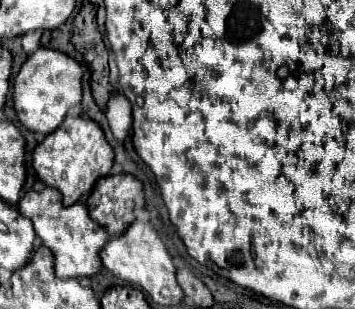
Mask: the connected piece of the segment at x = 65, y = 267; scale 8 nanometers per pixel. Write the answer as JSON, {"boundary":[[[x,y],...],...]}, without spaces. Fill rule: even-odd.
{"boundary":[[[45,187],[43,191],[29,189],[25,195],[19,199],[17,205],[19,213],[27,219],[33,221],[33,229],[41,243],[51,249],[55,261],[55,275],[65,279],[65,277],[89,277],[95,275],[101,267],[99,263],[99,247],[107,243],[107,233],[101,225],[91,221],[87,213],[85,203],[75,203],[71,207],[63,207],[61,203],[61,193],[55,191],[53,187]]]}

